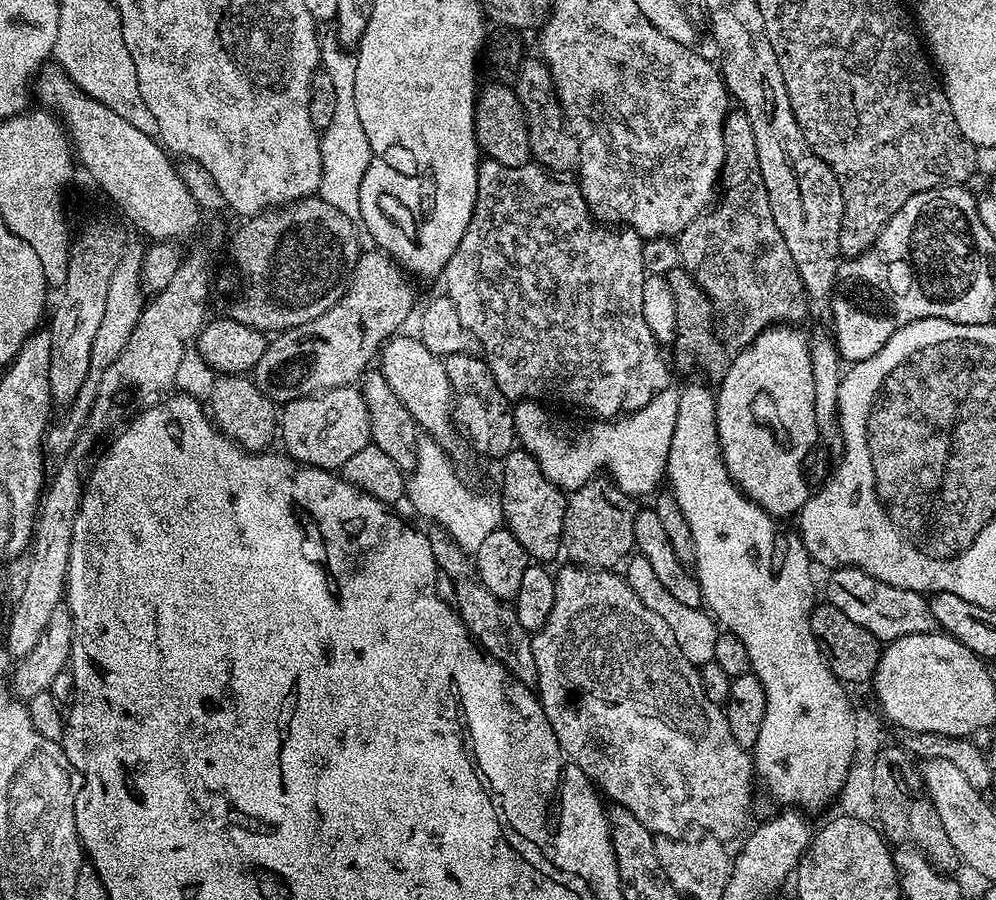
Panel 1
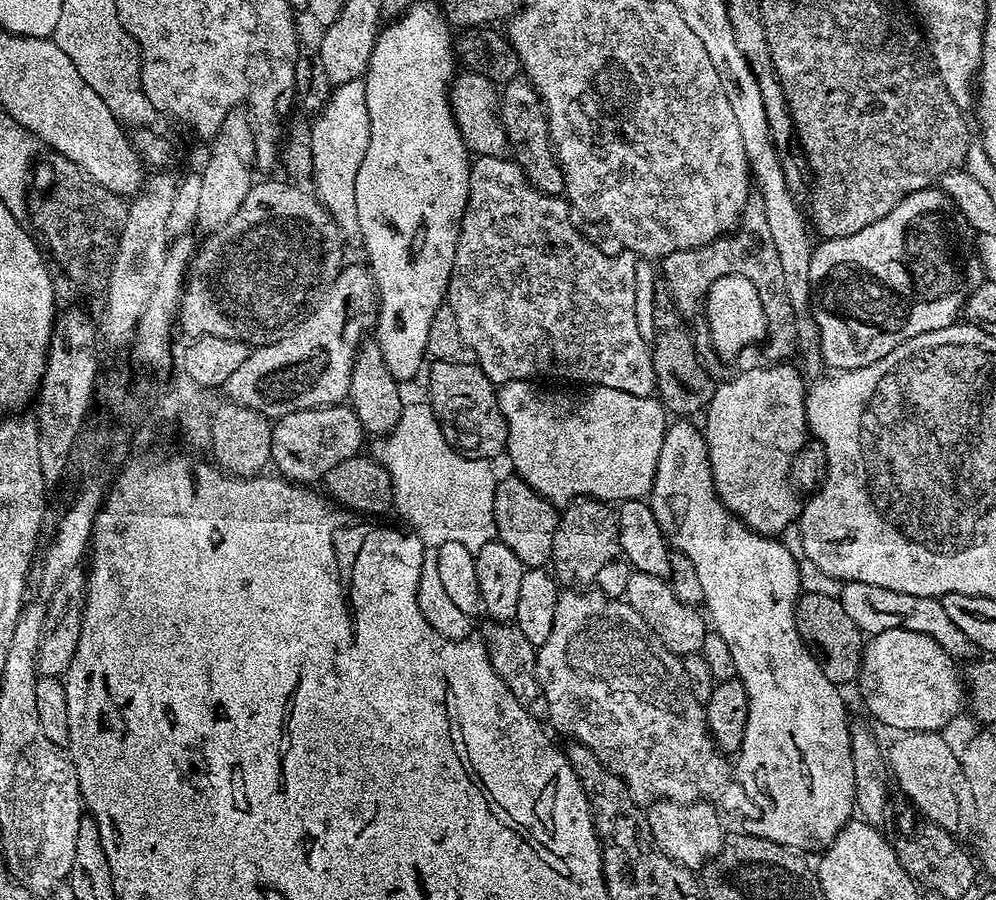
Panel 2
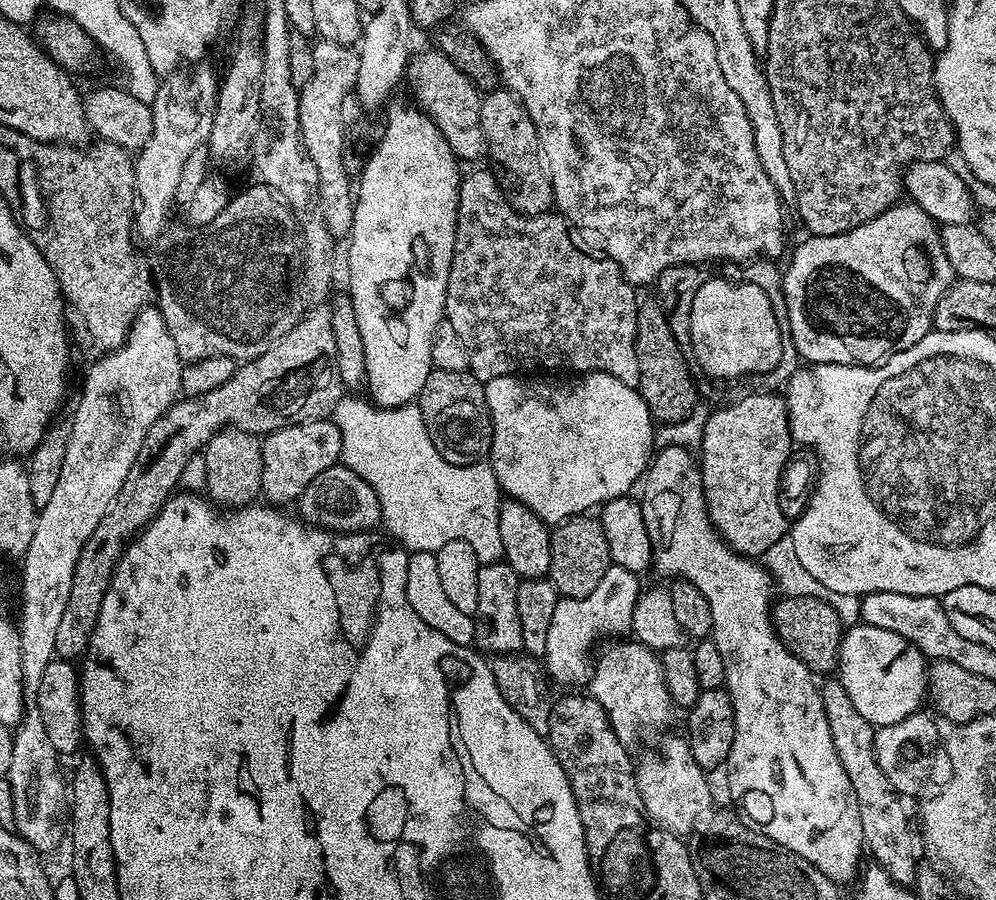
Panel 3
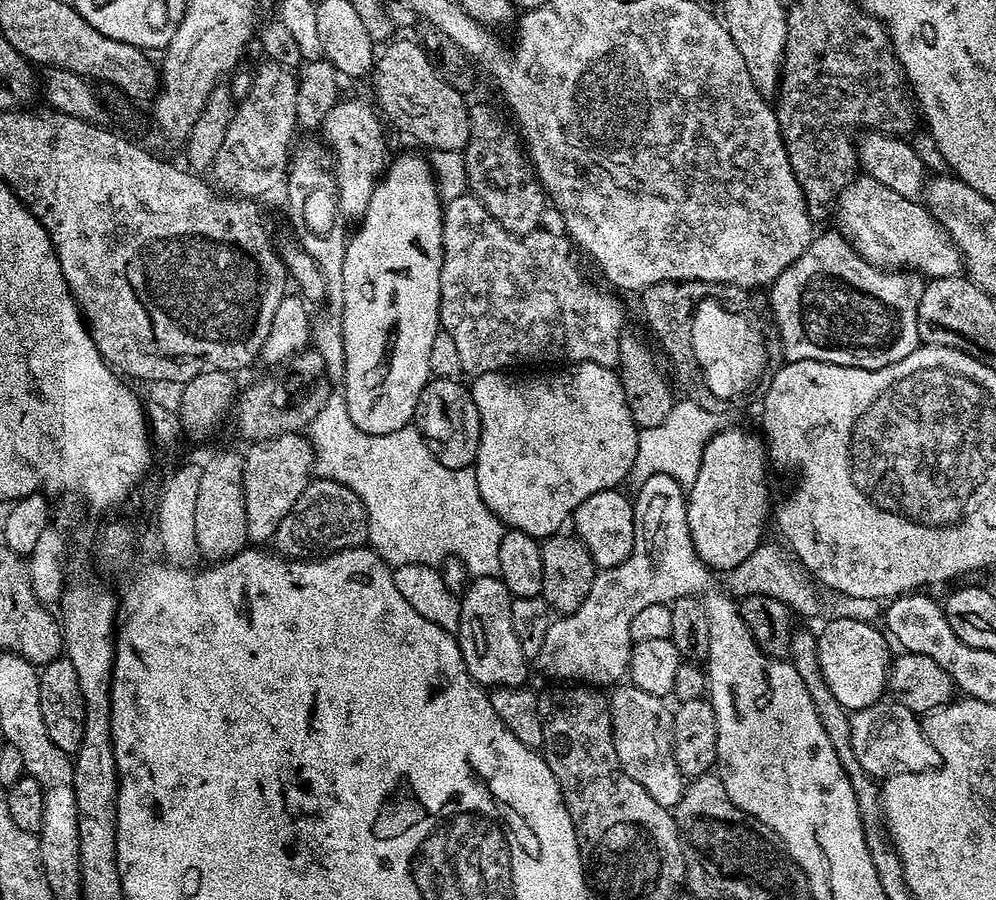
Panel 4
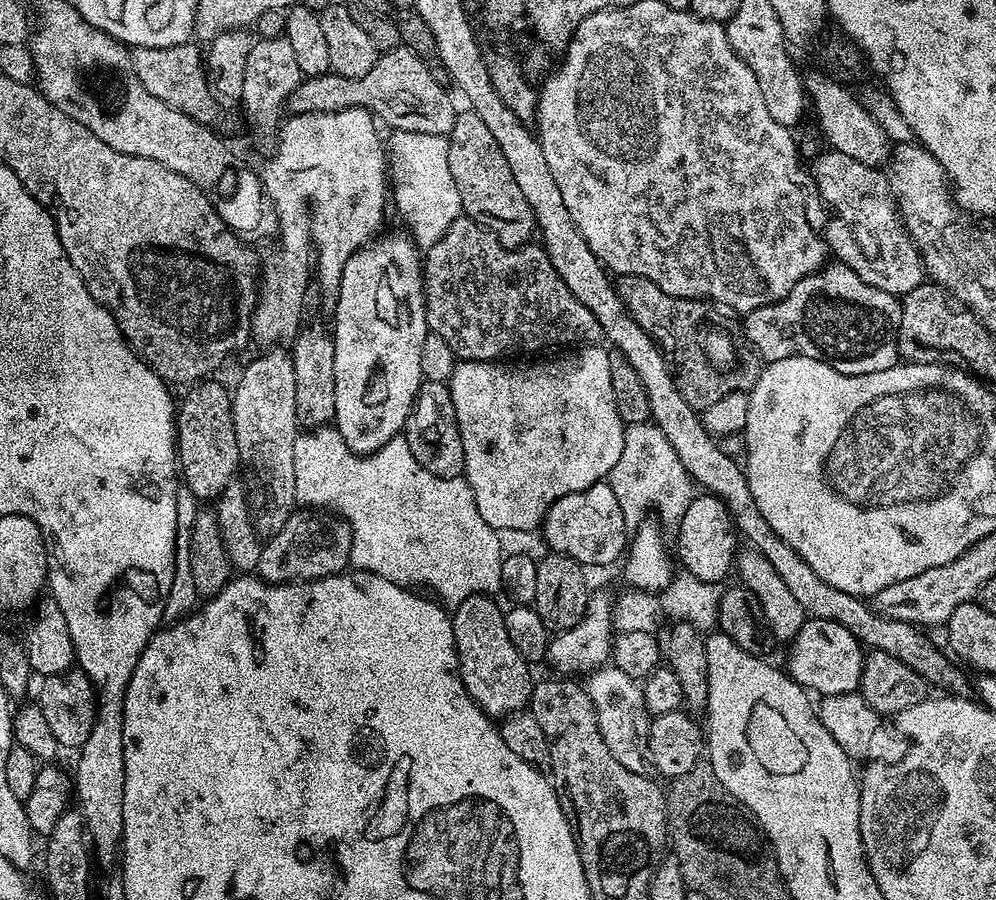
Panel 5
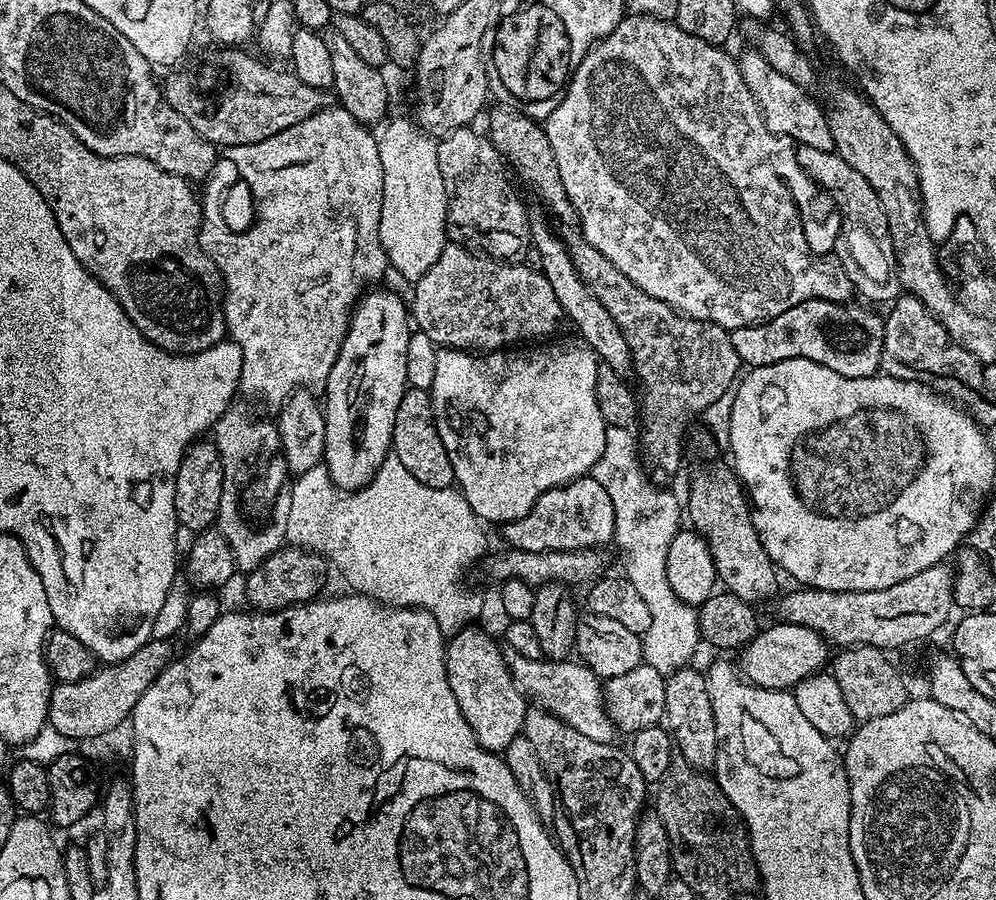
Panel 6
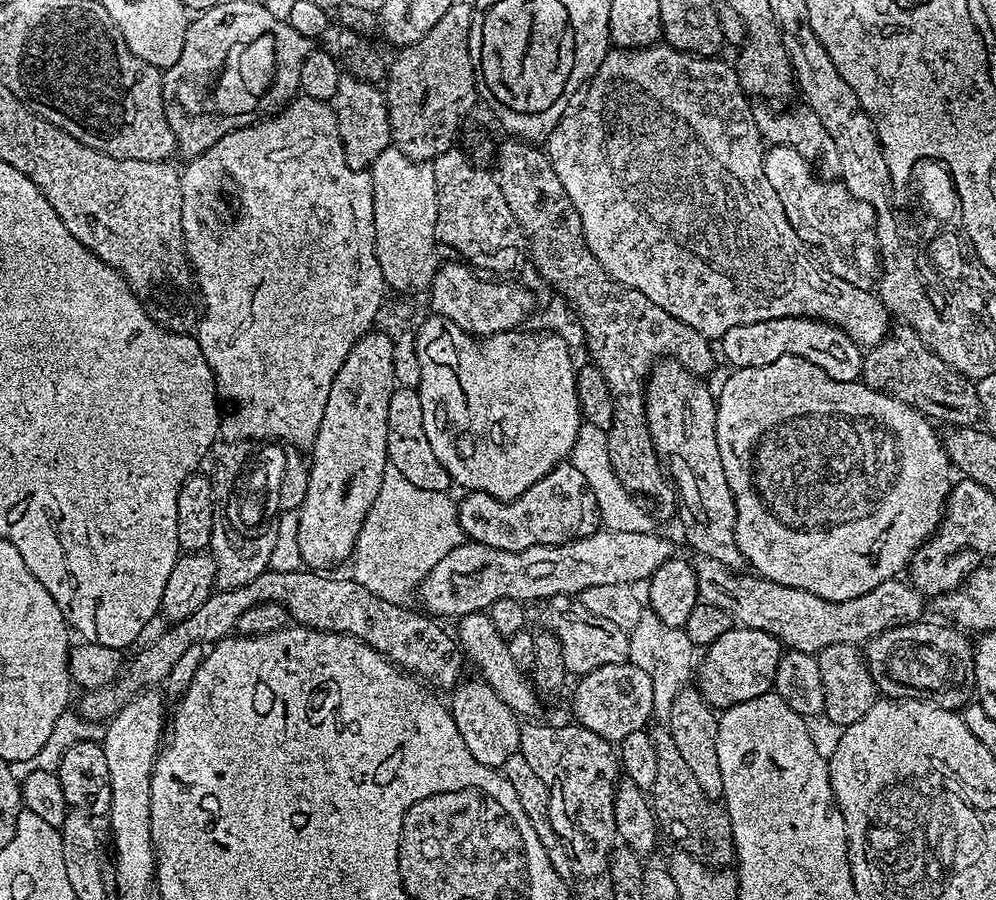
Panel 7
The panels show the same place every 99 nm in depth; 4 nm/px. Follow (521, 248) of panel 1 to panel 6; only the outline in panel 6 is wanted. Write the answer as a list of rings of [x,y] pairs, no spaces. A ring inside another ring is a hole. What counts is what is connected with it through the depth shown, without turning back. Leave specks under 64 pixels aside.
[[[448,242],[434,266],[415,282],[410,299],[410,316],[415,327],[425,332],[440,348],[471,350],[476,354],[498,352],[521,342],[532,342],[535,336],[551,337],[548,335],[559,326],[564,311],[539,267],[532,265],[531,268],[528,264],[516,264],[520,262],[476,252]]]

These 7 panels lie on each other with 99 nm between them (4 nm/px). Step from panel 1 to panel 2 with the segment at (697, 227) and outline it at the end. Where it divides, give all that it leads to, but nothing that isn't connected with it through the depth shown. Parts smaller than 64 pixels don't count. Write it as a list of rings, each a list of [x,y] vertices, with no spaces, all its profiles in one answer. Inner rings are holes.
[[[759,194],[749,195],[746,215],[741,219],[735,232],[722,236],[714,242],[704,243],[700,247],[690,250],[678,250],[664,256],[660,262],[662,284],[665,289],[672,282],[672,272],[676,272],[676,292],[666,290],[669,297],[692,293],[693,299],[703,299],[707,292],[719,278],[738,274],[749,278],[758,290],[762,308],[766,313],[769,337],[773,341],[765,350],[767,363],[785,363],[796,356],[799,344],[797,342],[797,326],[794,324],[794,310],[786,290],[785,277],[781,268],[781,261],[775,247],[774,238],[770,238],[770,226],[766,222],[766,210],[762,206]]]

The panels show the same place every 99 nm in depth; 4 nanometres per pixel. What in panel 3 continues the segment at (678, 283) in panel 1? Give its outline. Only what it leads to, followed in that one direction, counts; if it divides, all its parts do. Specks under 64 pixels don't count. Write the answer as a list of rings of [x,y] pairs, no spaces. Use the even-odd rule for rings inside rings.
[[[641,299],[636,306],[634,350],[638,356],[640,375],[638,391],[646,402],[653,421],[661,425],[674,424],[687,418],[692,409],[697,407],[696,384],[688,373],[689,361],[686,359],[685,349],[680,347],[675,334],[670,330],[668,313],[661,306],[659,299],[651,299]]]

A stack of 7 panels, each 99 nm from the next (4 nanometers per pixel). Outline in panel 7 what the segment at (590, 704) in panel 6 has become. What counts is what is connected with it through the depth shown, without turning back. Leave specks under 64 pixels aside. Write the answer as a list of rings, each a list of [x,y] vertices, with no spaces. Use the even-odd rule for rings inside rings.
[[[487,611],[471,612],[459,617],[460,632],[458,631],[458,643],[467,659],[476,663],[480,670],[479,675],[487,681],[498,698],[506,702],[516,715],[521,718],[528,718],[536,708],[536,696],[538,689],[532,683],[529,673],[519,668],[508,649],[506,637],[500,633],[498,626],[494,626],[491,615]]]

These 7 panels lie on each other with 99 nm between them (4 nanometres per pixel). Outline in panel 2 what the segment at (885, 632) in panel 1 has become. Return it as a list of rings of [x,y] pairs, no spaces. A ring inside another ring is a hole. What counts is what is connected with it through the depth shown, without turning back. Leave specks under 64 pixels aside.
[[[850,582],[844,584],[839,594],[842,610],[865,634],[885,632],[891,628],[914,630],[918,634],[926,634],[946,650],[946,654],[957,662],[968,662],[977,655],[976,645],[950,622],[942,602],[935,596],[911,596],[894,590],[886,590],[882,586],[870,586],[870,582]],[[964,660],[964,661],[963,661]]]

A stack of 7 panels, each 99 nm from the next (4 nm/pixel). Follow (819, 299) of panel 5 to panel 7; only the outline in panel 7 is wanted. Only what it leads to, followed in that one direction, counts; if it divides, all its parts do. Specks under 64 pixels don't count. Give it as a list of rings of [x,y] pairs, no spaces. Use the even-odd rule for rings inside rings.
[[[811,316],[774,318],[766,322],[730,326],[730,330],[720,337],[718,348],[722,356],[724,351],[733,369],[770,366],[770,362],[778,362],[778,358],[793,356],[818,366],[818,370],[838,382],[859,381],[864,361],[861,345],[855,344],[838,326],[828,324],[825,320],[814,320]]]

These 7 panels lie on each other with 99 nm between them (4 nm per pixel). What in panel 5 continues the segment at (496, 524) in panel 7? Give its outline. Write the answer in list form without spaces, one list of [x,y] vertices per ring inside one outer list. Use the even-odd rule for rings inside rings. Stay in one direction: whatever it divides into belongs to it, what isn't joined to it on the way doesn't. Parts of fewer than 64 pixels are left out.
[[[607,482],[558,498],[558,502],[549,506],[544,516],[543,532],[551,551],[574,558],[582,566],[612,564],[616,559],[617,563],[630,543],[630,532],[624,526],[622,509]]]

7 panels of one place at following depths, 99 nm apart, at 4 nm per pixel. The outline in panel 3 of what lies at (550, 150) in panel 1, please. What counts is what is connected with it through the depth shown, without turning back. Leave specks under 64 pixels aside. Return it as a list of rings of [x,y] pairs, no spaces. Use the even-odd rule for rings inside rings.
[[[497,86],[491,92],[483,93],[480,101],[480,125],[484,135],[487,159],[490,158],[497,164],[495,167],[498,169],[500,186],[504,189],[504,197],[507,198],[513,210],[521,212],[524,216],[537,216],[549,211],[554,204],[552,183],[548,181],[548,173],[540,154],[540,143],[538,142],[538,134],[534,130],[534,122],[530,118],[530,114],[526,114],[526,110],[516,94],[503,86]]]

